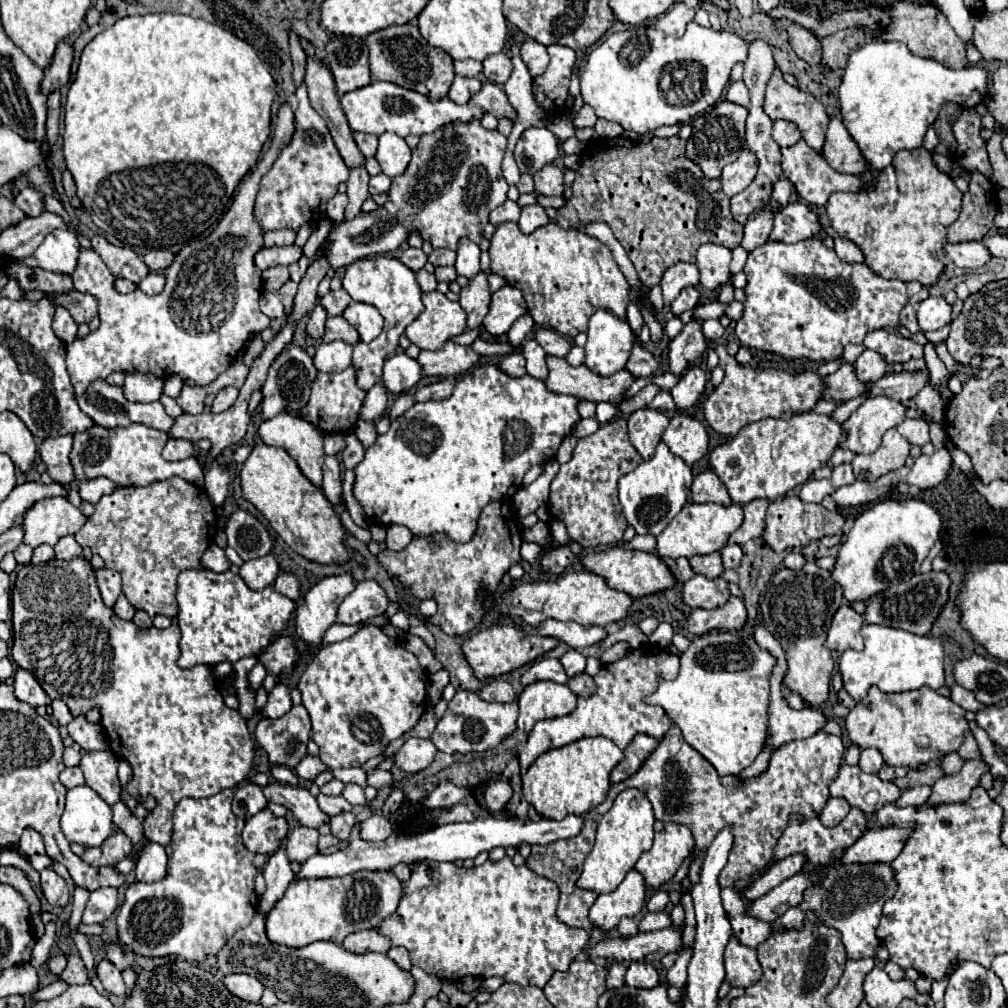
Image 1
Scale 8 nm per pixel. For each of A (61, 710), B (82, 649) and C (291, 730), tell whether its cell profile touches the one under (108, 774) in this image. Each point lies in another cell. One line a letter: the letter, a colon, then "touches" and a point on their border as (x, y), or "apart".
A: apart
B: touches (113, 753)
C: apart

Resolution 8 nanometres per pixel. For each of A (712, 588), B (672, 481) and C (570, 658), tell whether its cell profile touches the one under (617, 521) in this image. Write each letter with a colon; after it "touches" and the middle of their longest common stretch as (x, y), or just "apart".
A: apart
B: touches (618, 492)
C: apart

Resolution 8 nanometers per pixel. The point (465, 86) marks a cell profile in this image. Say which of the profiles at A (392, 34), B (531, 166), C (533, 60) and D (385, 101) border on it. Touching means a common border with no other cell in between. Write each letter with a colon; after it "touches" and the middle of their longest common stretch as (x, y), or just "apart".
A: touches (451, 84)
B: apart
C: apart
D: touches (467, 101)

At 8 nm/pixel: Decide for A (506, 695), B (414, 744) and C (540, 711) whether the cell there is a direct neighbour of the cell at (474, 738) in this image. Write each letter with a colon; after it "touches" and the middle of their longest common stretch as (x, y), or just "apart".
A: touches (495, 701)
B: touches (433, 744)
C: touches (518, 713)

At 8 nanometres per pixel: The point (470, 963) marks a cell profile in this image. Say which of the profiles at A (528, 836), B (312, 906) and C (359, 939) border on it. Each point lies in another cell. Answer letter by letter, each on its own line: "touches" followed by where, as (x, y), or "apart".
A: touches (436, 861)
B: touches (396, 908)
C: touches (384, 935)

